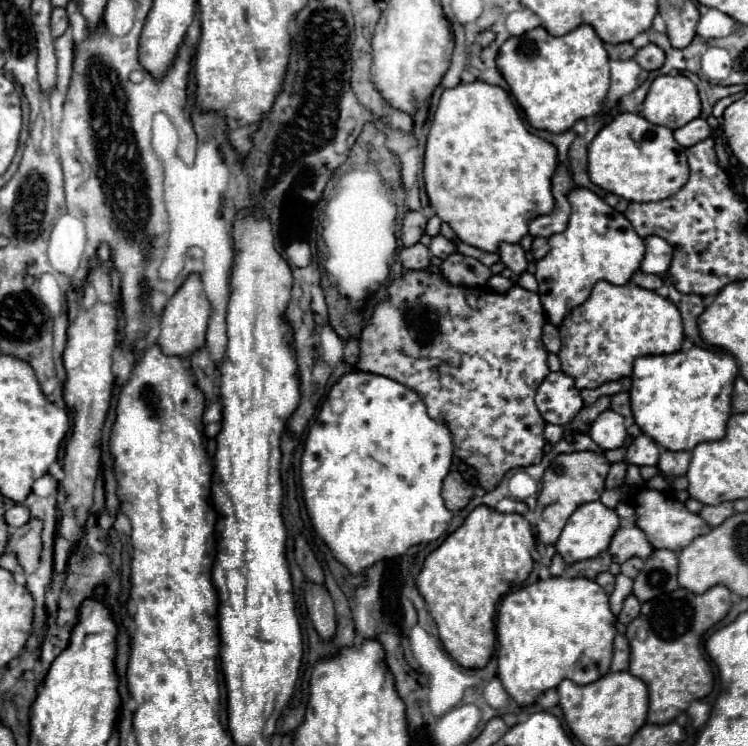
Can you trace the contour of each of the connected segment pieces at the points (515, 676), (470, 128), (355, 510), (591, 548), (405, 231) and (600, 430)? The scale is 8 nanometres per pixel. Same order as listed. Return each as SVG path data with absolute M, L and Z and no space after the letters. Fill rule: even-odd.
M550 576L534 584L522 586L502 598L498 608L498 678L502 680L506 692L520 706L528 706L538 694L556 688L564 678L576 684L590 684L602 678L610 670L612 662L612 642L616 636L616 616L610 610L608 594L590 578L562 578Z
M476 80L442 92L428 134L423 178L436 216L446 222L464 244L484 252L498 252L500 242L518 244L528 234L528 224L534 216L554 210L552 176L556 166L556 148L528 132L510 96L500 86Z
M362 370L344 374L328 398L342 398L346 410L334 414L330 402L322 404L306 440L300 478L314 530L334 556L358 574L382 558L402 556L414 544L440 538L452 520L452 512L442 500L442 480L452 464L452 434L444 420L432 420L422 398L408 386Z
M594 500L594 502L586 502L582 506L578 506L578 510L574 510L574 514L568 518L558 542L556 542L556 552L562 554L564 562L572 564L572 562L578 562L578 560L586 560L586 558L594 558L598 556L602 550L608 548L614 532L620 528L620 518L618 514L604 506L600 500Z
M408 210L404 216L404 226L402 226L402 242L404 246L412 246L414 242L420 240L426 228L426 214L422 210Z
M604 410L590 428L590 438L604 450L620 448L626 440L624 418L614 410Z

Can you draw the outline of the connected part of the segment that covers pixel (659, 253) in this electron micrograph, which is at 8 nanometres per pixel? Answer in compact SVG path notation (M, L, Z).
M650 236L644 242L646 242L646 254L640 264L640 270L648 272L648 274L664 274L670 266L670 258L672 258L670 244L658 236Z

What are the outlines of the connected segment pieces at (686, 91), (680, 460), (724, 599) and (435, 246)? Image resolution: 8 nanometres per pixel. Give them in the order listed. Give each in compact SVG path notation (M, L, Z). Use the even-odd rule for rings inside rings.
M684 74L658 76L642 104L642 116L660 126L676 130L700 116L700 96L696 84Z
M664 450L660 454L660 462L658 468L666 474L666 476L684 476L686 470L690 466L690 452L682 450L682 452L672 452L672 450Z
M718 584L704 594L692 594L686 588L676 588L650 602L642 604L640 616L628 624L626 638L630 642L630 674L642 678L650 692L650 724L668 724L690 702L708 696L714 686L714 676L708 660L702 656L700 640L706 630L720 622L732 606L732 594ZM644 628L646 638L638 640L636 632Z
M438 234L438 236L432 238L432 242L430 242L428 248L430 248L430 254L432 254L432 256L438 256L438 258L444 260L446 256L450 256L450 254L456 252L456 242L444 238L442 234Z

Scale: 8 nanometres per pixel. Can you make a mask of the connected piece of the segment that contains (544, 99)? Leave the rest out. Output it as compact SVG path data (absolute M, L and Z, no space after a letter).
M588 24L564 36L552 36L544 28L528 30L522 36L510 36L498 50L496 66L524 110L528 124L556 134L570 130L580 118L594 116L610 86L608 52Z

